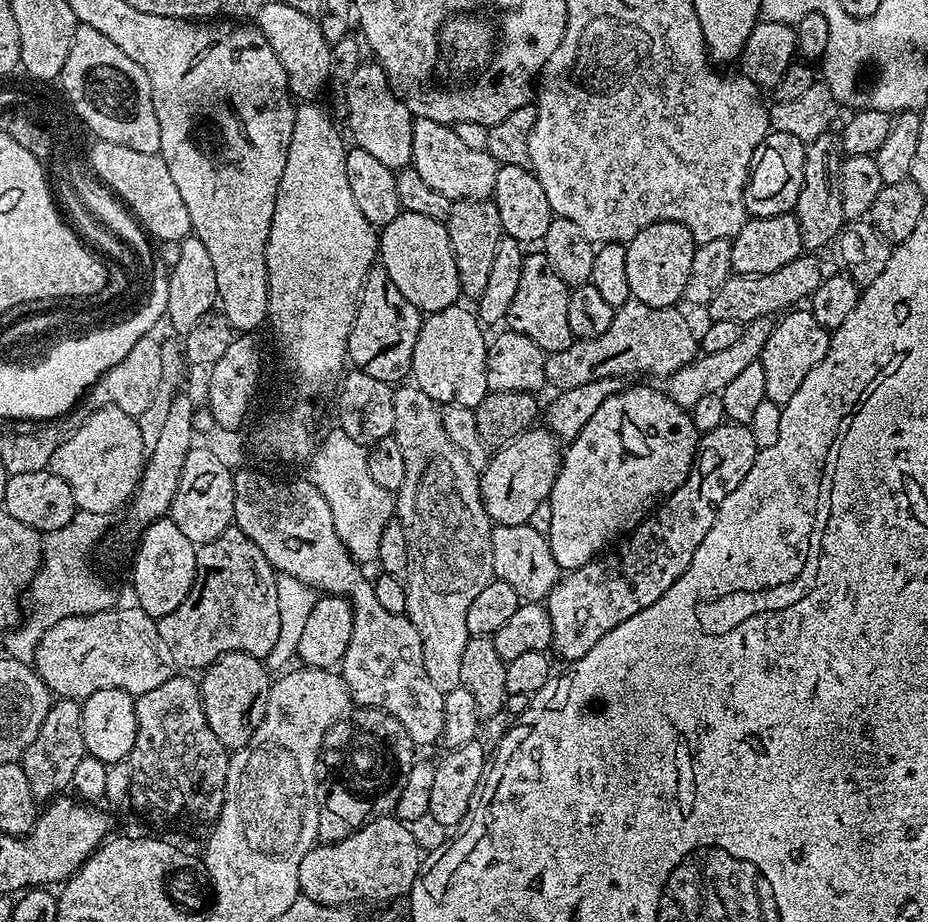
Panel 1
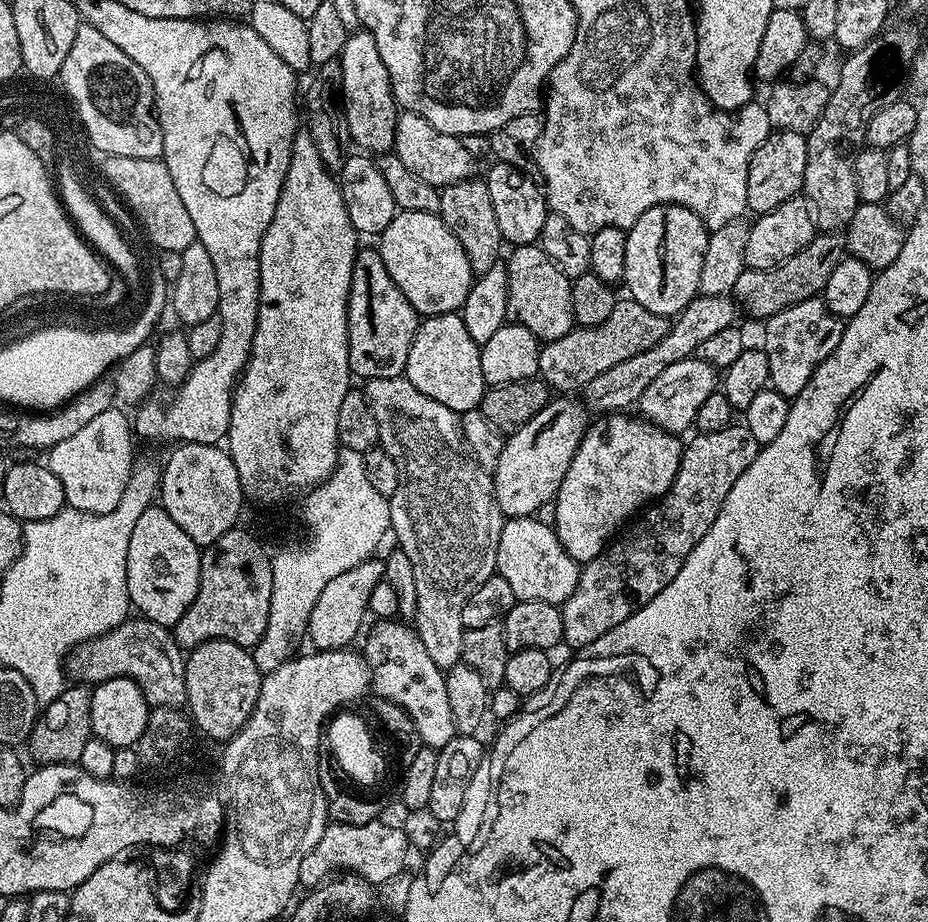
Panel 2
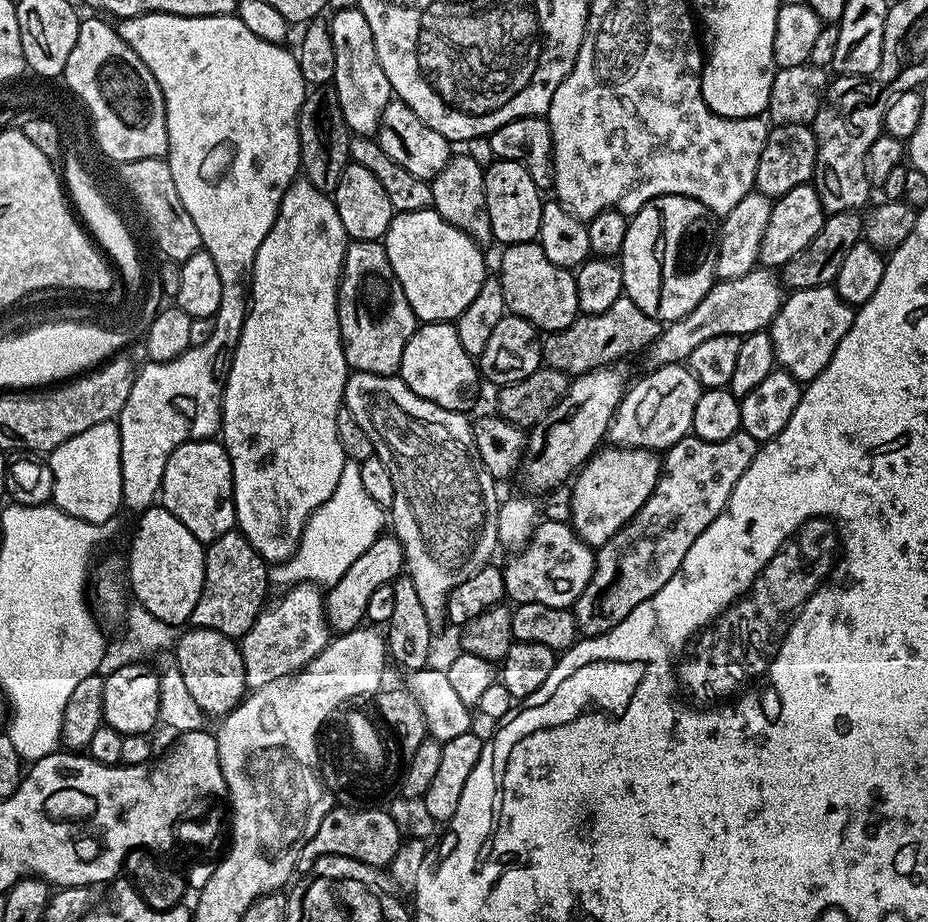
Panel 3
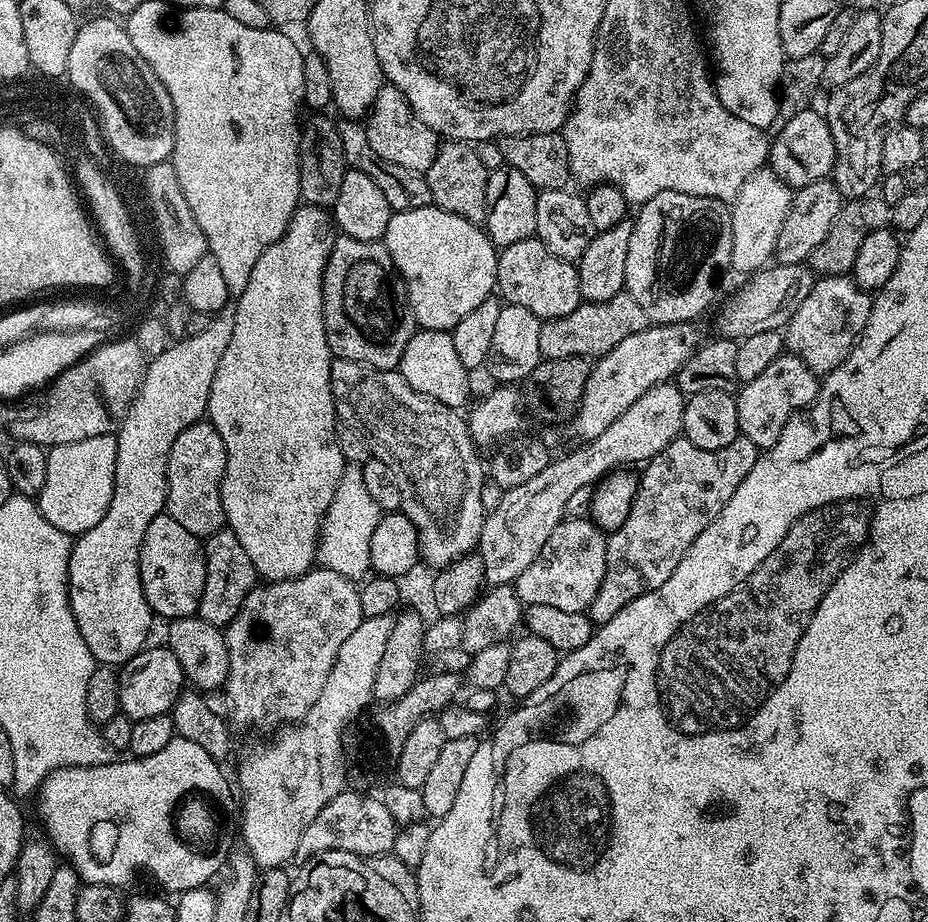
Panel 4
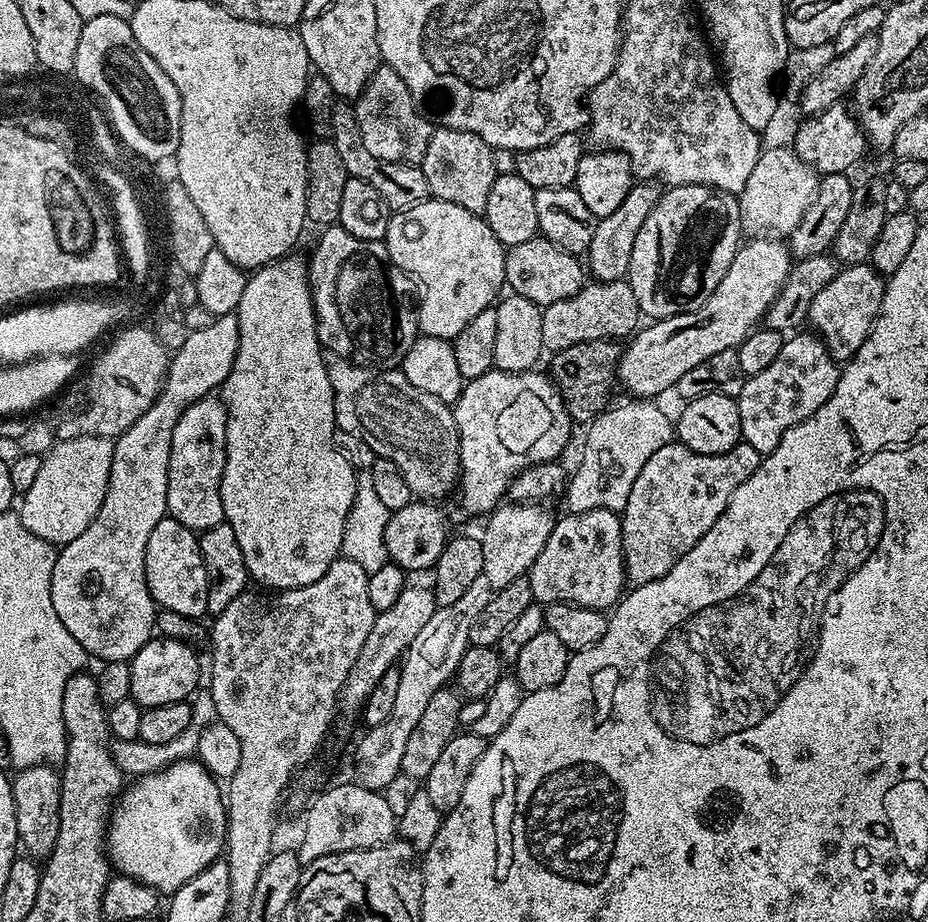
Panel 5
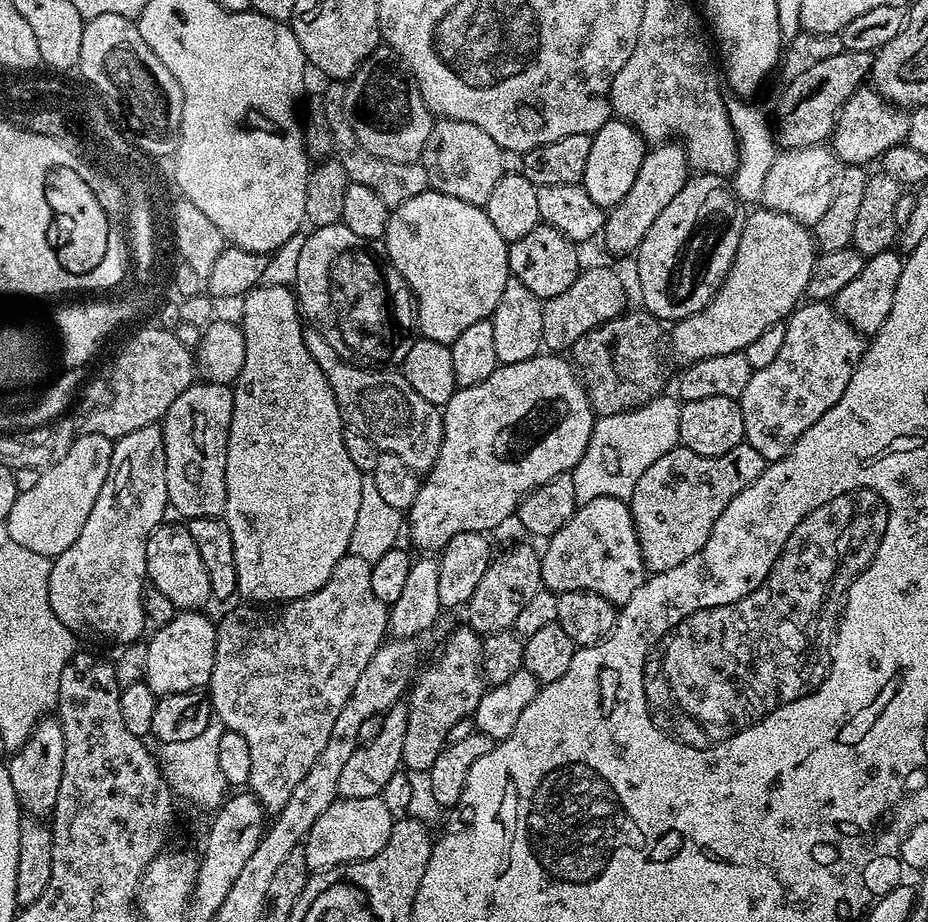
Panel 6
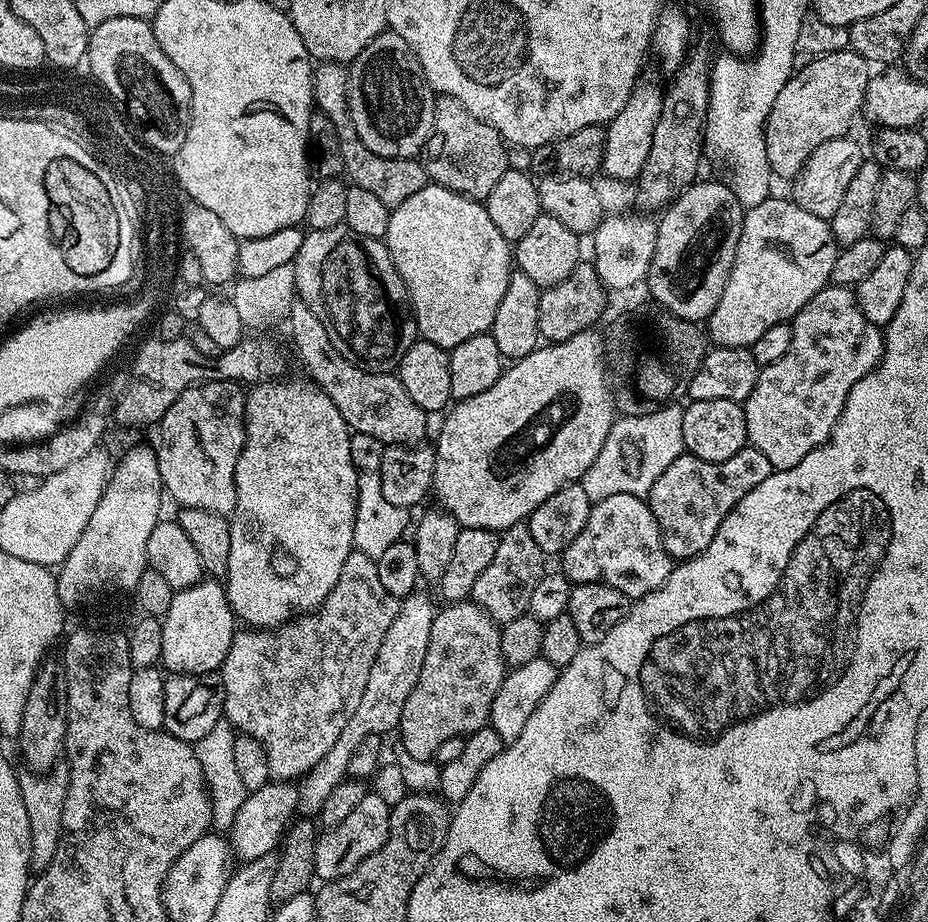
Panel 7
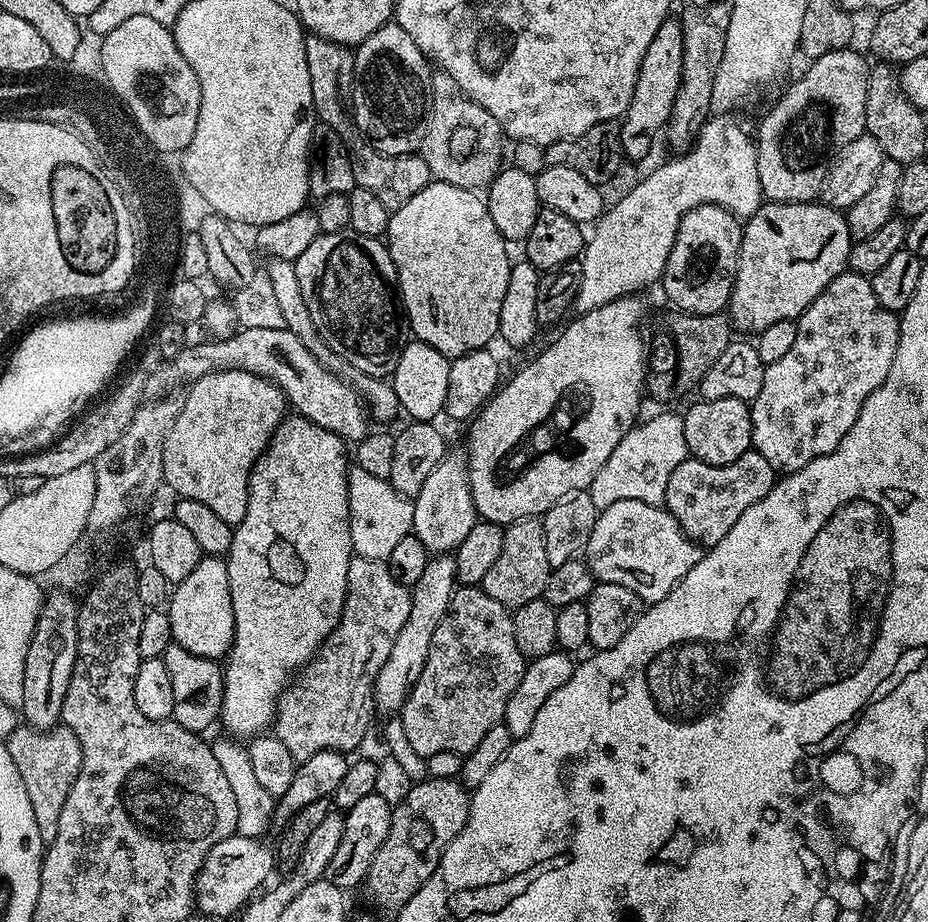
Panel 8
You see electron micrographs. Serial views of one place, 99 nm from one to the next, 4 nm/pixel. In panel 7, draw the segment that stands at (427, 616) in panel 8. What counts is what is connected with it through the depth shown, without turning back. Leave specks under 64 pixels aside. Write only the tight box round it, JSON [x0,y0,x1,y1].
[298,590,437,818]

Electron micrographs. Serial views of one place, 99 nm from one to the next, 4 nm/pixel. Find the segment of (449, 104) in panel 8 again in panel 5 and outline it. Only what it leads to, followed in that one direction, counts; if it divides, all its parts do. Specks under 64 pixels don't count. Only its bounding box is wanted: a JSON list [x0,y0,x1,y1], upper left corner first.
[419,127,497,214]

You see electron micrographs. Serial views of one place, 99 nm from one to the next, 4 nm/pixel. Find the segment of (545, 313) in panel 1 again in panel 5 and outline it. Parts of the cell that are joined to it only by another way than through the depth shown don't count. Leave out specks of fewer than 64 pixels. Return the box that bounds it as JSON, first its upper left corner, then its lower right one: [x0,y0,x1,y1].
[504,234,586,306]

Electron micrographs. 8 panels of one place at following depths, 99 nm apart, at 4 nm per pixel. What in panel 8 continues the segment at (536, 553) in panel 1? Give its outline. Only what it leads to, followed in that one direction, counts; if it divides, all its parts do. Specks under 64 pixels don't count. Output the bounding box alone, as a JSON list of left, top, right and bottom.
[586,500,705,604]

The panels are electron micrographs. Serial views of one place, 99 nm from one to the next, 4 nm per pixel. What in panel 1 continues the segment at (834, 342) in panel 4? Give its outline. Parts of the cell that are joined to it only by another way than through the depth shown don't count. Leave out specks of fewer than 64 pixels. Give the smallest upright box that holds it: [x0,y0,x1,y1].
[758,310,830,406]

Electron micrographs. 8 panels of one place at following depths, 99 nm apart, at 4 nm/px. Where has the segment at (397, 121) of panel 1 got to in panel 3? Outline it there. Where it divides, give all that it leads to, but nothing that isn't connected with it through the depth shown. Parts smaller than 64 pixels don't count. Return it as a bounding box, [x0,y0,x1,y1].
[328,7,394,137]

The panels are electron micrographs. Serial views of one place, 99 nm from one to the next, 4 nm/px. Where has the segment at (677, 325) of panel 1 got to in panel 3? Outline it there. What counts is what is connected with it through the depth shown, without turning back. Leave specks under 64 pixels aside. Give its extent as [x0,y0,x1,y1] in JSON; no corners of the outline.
[542,296,662,378]

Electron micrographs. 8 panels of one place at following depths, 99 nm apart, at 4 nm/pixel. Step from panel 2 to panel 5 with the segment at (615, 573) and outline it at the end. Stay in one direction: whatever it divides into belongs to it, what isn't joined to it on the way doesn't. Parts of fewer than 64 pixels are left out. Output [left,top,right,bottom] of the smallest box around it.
[620,442,762,584]

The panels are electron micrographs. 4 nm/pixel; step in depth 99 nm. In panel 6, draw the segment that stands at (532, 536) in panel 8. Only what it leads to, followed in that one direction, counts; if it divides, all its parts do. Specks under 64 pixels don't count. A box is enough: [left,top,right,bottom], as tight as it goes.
[467,544,542,637]

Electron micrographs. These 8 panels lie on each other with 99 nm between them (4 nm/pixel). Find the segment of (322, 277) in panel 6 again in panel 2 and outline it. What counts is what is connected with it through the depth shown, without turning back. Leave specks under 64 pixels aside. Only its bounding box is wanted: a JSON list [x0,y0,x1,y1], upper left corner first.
[348,247,418,382]

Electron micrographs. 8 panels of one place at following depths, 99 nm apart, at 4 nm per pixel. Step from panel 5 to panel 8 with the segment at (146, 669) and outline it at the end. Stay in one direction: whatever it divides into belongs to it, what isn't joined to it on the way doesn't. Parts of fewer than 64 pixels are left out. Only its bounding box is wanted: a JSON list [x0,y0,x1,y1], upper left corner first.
[166,555,234,661]

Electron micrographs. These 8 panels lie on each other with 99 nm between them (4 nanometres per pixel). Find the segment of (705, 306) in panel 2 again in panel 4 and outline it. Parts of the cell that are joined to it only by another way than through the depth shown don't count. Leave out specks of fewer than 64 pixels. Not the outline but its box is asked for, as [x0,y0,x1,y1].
[716,263,817,341]

